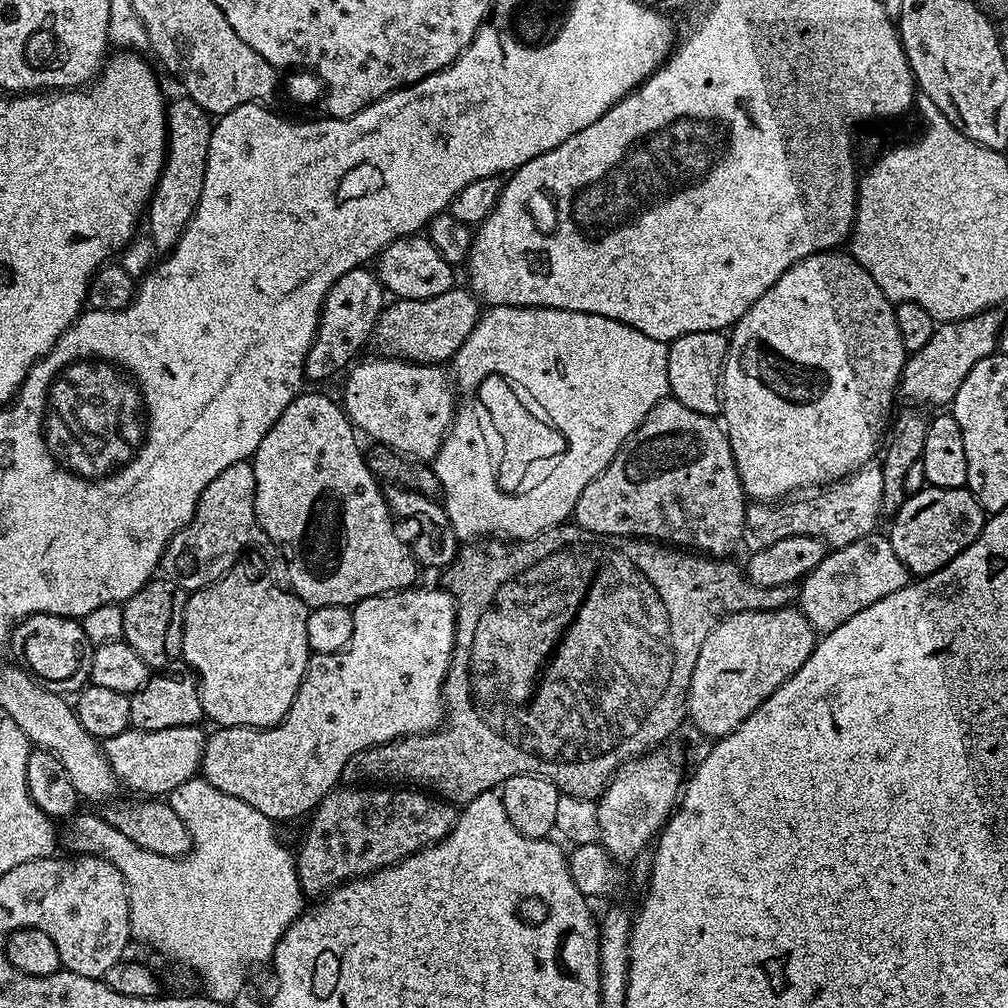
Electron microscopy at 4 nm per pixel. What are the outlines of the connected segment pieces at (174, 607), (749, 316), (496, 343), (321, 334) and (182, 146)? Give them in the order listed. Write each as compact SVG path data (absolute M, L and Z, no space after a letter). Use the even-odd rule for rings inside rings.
M153 578L138 594L134 594L122 605L122 630L124 643L131 646L134 654L148 664L149 669L164 670L171 660L179 661L182 656L182 634L184 633L184 607L189 593L173 580Z
M840 250L819 252L813 256L802 258L797 264L790 266L790 270L786 270L782 274L782 278L778 278L778 282L774 282L774 286L770 286L770 290L766 290L766 294L762 294L762 298L758 298L758 302L754 302L754 306L750 306L750 310L746 310L746 314L742 314L742 318L738 318L738 322L732 325L730 329L730 335L728 336L728 353L724 359L724 369L720 375L720 412L722 413L722 427L728 434L730 450L734 454L734 462L736 463L736 469L738 470L740 481L744 487L745 497L751 498L753 501L778 502L783 498L788 498L793 494L799 493L801 490L810 490L815 486L823 486L834 480L840 480L843 476L849 476L854 470L869 463L869 461L875 457L872 456L875 452L877 455L878 449L885 439L886 429L889 427L890 417L894 412L894 407L892 408L892 399L897 399L898 396L898 385L900 383L900 375L904 369L906 353L902 346L902 338L898 335L898 322L896 321L896 310L893 301L888 300L886 294L882 294L878 282L874 282L874 278L870 278L870 274L866 274L866 270L862 270L862 266L857 260L852 259L851 255L845 253L843 256L842 253L843 251Z
M489 307L474 330L470 330L470 338L466 338L453 354L450 376L461 393L472 392L481 383L480 404L500 439L500 461L497 464L492 461L484 432L476 425L471 410L457 407L456 417L448 427L448 437L435 460L431 461L432 473L440 480L442 507L461 541L507 538L515 542L547 533L557 524L565 523L575 513L582 490L586 490L586 486L590 486L590 482L610 466L618 450L628 441L630 434L638 430L646 414L650 414L657 402L669 395L668 344L646 338L646 334L642 334L642 330L634 330L634 326L626 326L614 318L602 318L598 314L553 308ZM504 376L516 380L536 404L524 401ZM528 424L538 435L544 436L544 441L528 444ZM536 456L560 458L558 464L562 466L556 468L552 476L543 479L528 496L516 493L516 484L522 478L526 462L531 462Z
M361 266L350 270L346 274L342 274L342 278L338 278L338 282L334 282L334 286L326 294L324 305L320 311L320 321L316 327L316 337L310 346L310 350L306 354L306 362L304 363L304 375L309 381L312 380L328 380L335 372L343 373L361 355L360 352L364 348L364 343L373 339L376 331L376 323L386 307L386 289L384 283L380 281L380 277L376 275L371 267Z
M180 94L173 104L171 101L167 105L166 123L168 138L164 165L160 167L160 176L146 205L146 236L152 241L153 249L160 254L171 252L194 218L206 182L206 162L210 154L214 120L206 110L202 110L202 106L198 106L198 102L194 102L187 94Z

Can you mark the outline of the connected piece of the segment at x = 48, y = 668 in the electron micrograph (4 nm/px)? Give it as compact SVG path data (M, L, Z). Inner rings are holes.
M58 614L28 616L12 629L10 648L25 660L23 663L30 669L31 675L51 692L75 693L89 683L94 645L85 637L84 625L79 619Z

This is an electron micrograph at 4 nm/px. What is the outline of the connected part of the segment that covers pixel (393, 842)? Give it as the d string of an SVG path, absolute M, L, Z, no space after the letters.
M416 786L337 787L311 813L300 853L295 853L300 890L305 897L320 898L349 880L388 868L444 840L457 815L449 801Z

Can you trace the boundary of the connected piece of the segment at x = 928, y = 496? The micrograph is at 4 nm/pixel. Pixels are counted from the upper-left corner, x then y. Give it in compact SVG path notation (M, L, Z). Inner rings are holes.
M924 487L921 492L911 493L901 508L891 517L890 539L894 554L902 558L913 577L929 576L946 566L970 542L978 538L984 528L986 514L980 509L967 487L933 488Z

